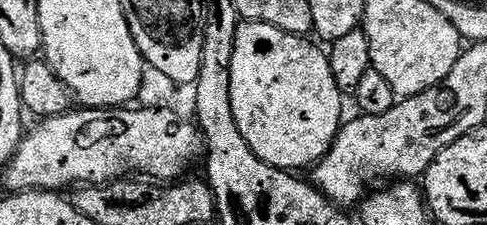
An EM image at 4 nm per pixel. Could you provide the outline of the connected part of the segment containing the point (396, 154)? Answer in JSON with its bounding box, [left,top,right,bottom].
[313,73,462,205]

